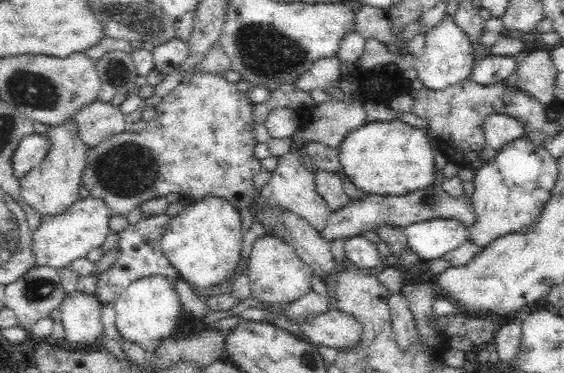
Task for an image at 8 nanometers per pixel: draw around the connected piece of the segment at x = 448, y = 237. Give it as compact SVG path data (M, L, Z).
M435 218L404 227L406 243L420 262L443 258L466 238L466 227L456 219Z

